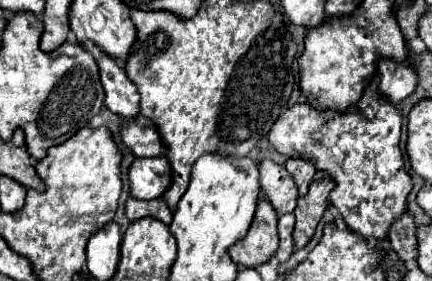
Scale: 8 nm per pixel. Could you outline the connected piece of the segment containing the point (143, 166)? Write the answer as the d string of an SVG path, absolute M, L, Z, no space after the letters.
M162 156L154 158L136 158L128 170L130 194L140 200L160 198L160 192L170 184L168 160Z

